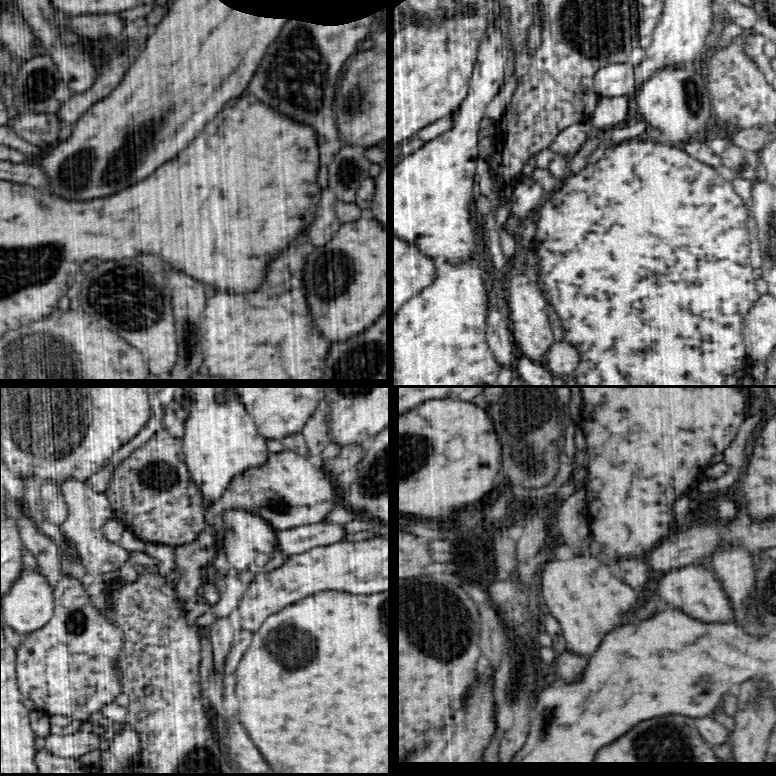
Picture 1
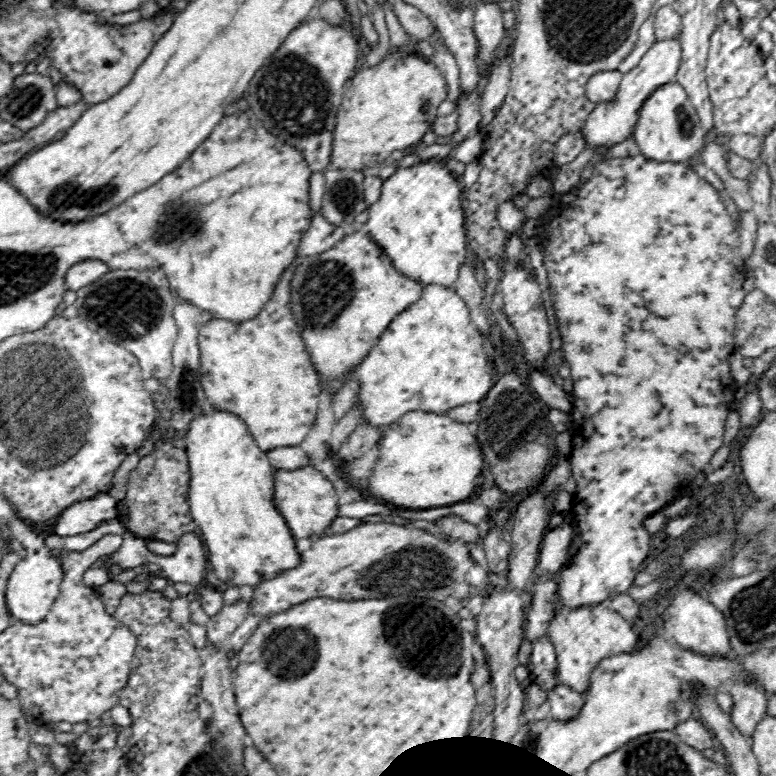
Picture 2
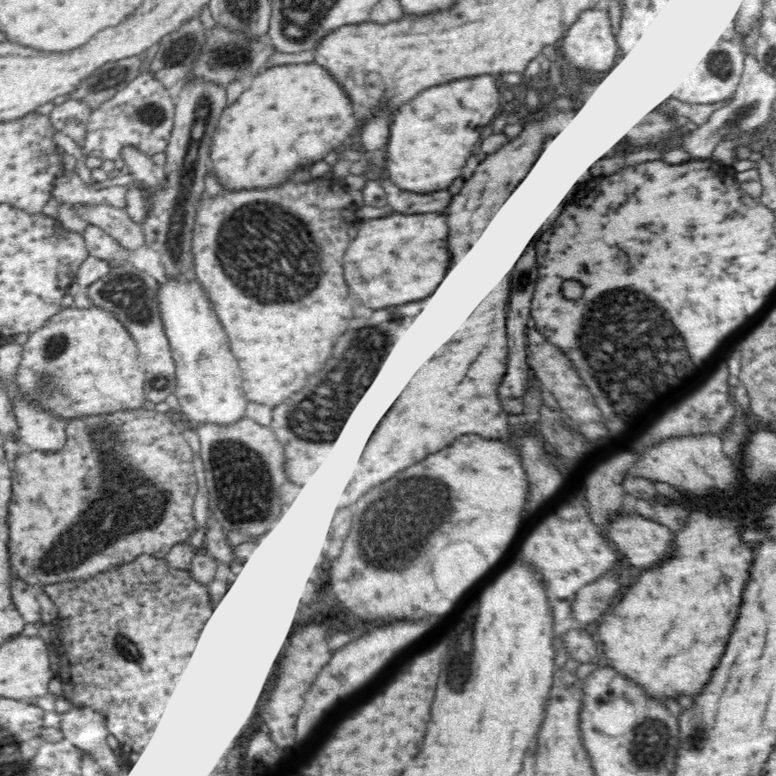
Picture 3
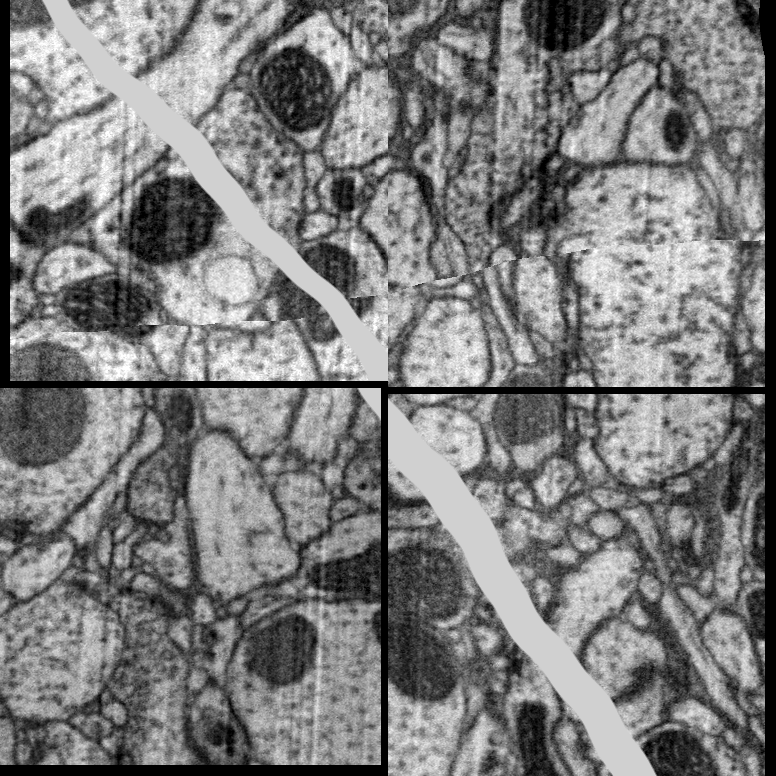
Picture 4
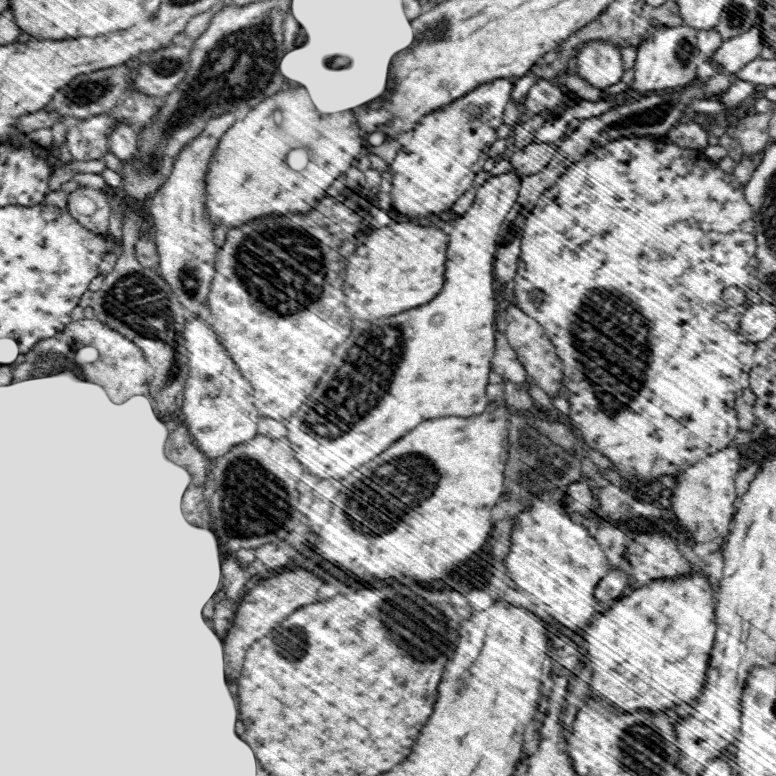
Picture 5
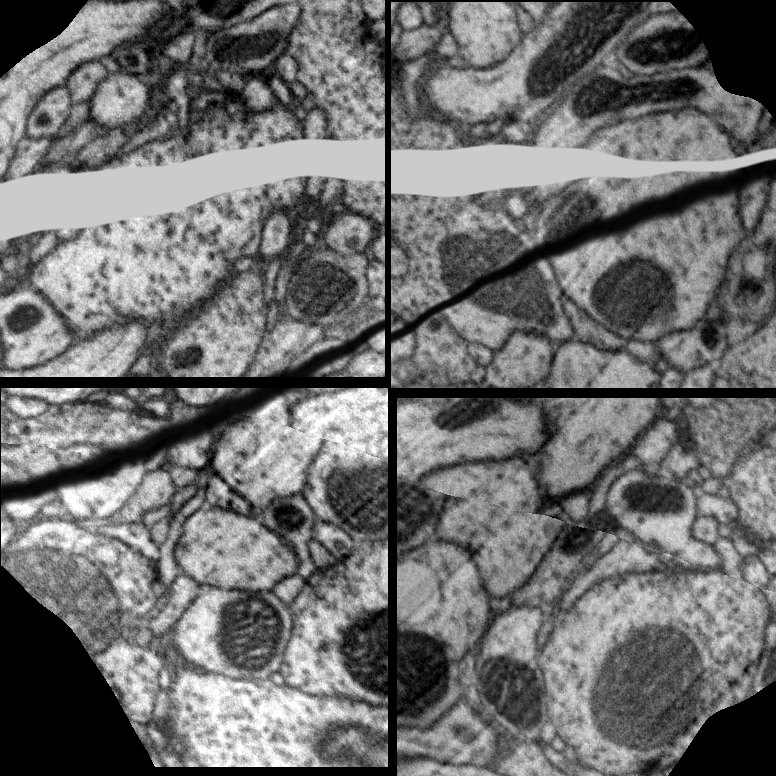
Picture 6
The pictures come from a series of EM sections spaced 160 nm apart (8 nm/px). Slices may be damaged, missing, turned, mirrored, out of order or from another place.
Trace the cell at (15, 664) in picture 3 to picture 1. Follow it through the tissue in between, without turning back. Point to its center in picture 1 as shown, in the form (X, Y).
(28, 604)

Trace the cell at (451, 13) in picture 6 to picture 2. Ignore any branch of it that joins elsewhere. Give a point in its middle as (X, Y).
(583, 638)

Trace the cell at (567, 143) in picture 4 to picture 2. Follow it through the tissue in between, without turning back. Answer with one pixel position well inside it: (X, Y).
(613, 122)

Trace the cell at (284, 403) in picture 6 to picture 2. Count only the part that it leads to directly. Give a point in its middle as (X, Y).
(419, 223)

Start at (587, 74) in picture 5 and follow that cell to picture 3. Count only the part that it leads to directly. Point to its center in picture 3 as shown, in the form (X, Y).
(589, 44)

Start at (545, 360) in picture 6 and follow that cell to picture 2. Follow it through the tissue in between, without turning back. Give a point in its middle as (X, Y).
(309, 499)

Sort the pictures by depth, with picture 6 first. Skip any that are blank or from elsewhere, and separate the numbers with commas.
6, 4, 2, 1, 5, 3

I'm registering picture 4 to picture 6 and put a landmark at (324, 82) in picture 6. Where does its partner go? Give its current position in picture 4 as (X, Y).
(658, 513)

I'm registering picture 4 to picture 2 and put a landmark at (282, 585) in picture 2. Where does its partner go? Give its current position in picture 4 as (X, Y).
(274, 584)

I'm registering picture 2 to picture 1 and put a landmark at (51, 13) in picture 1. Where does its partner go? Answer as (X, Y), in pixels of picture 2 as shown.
(54, 23)

